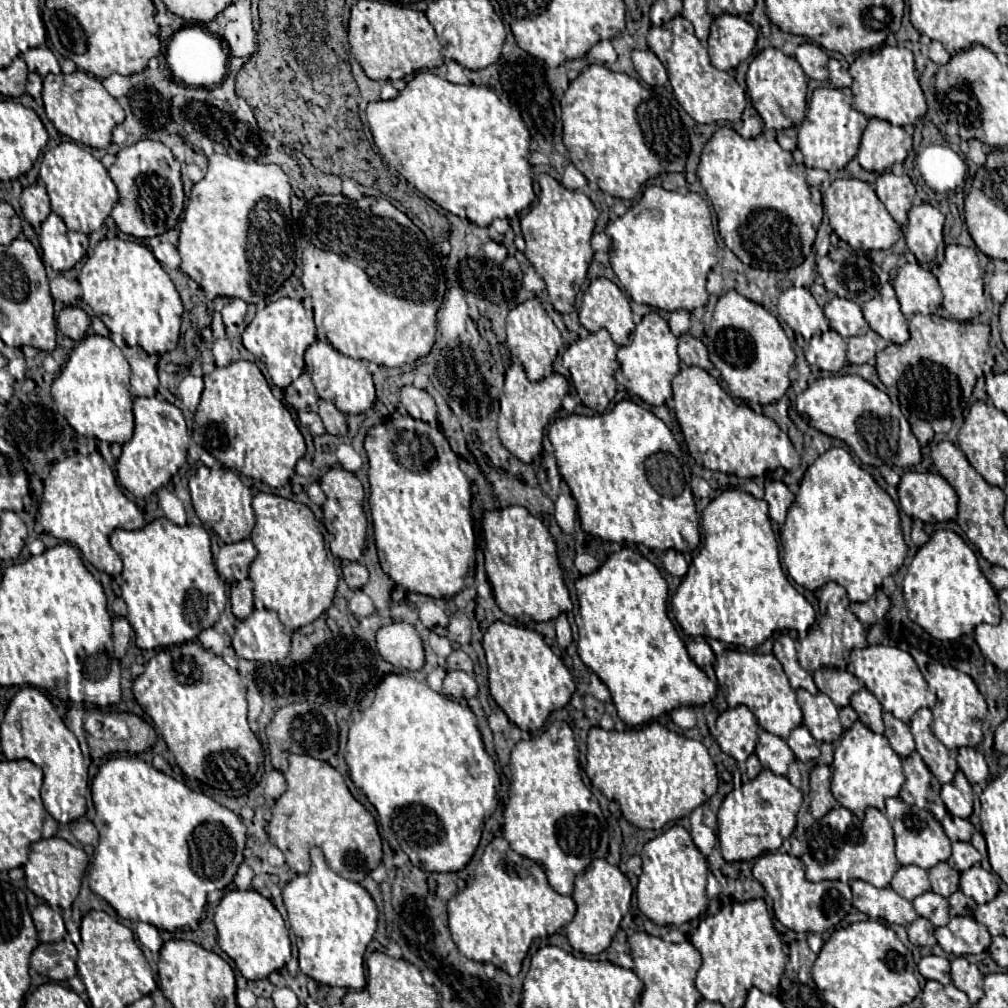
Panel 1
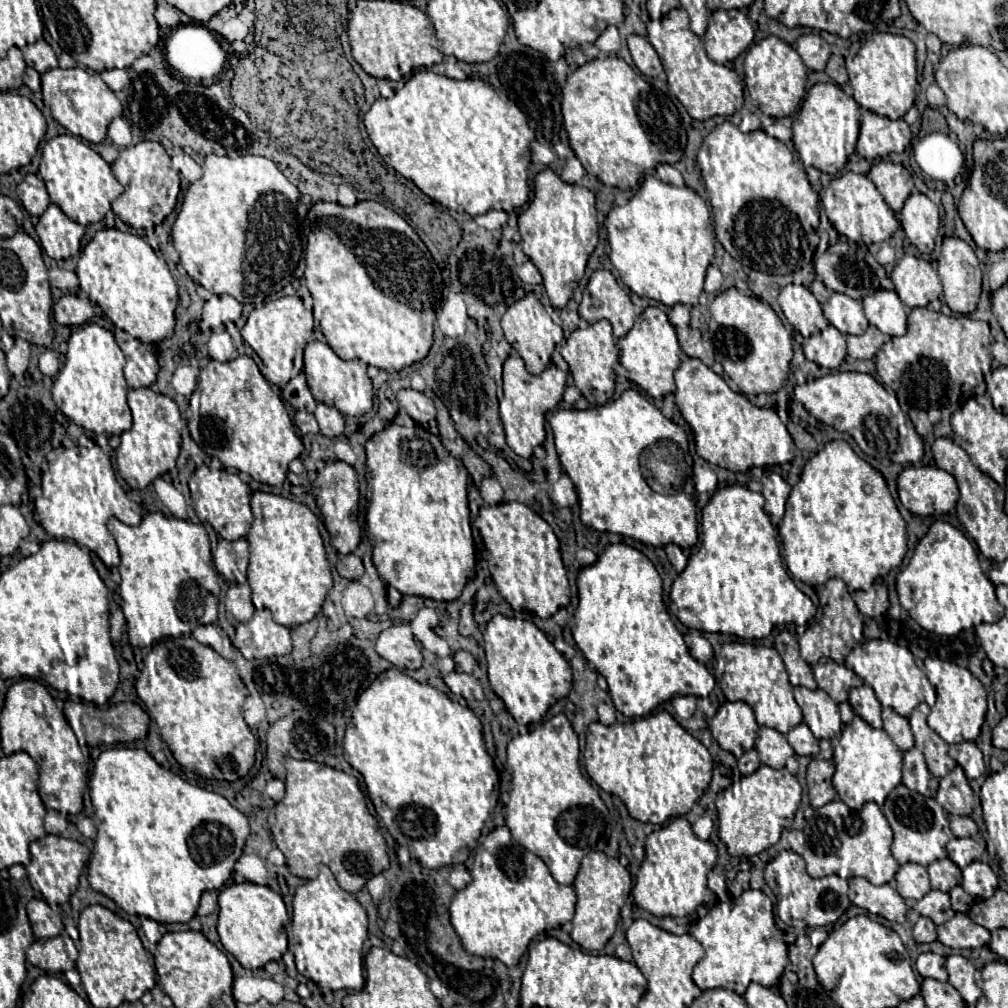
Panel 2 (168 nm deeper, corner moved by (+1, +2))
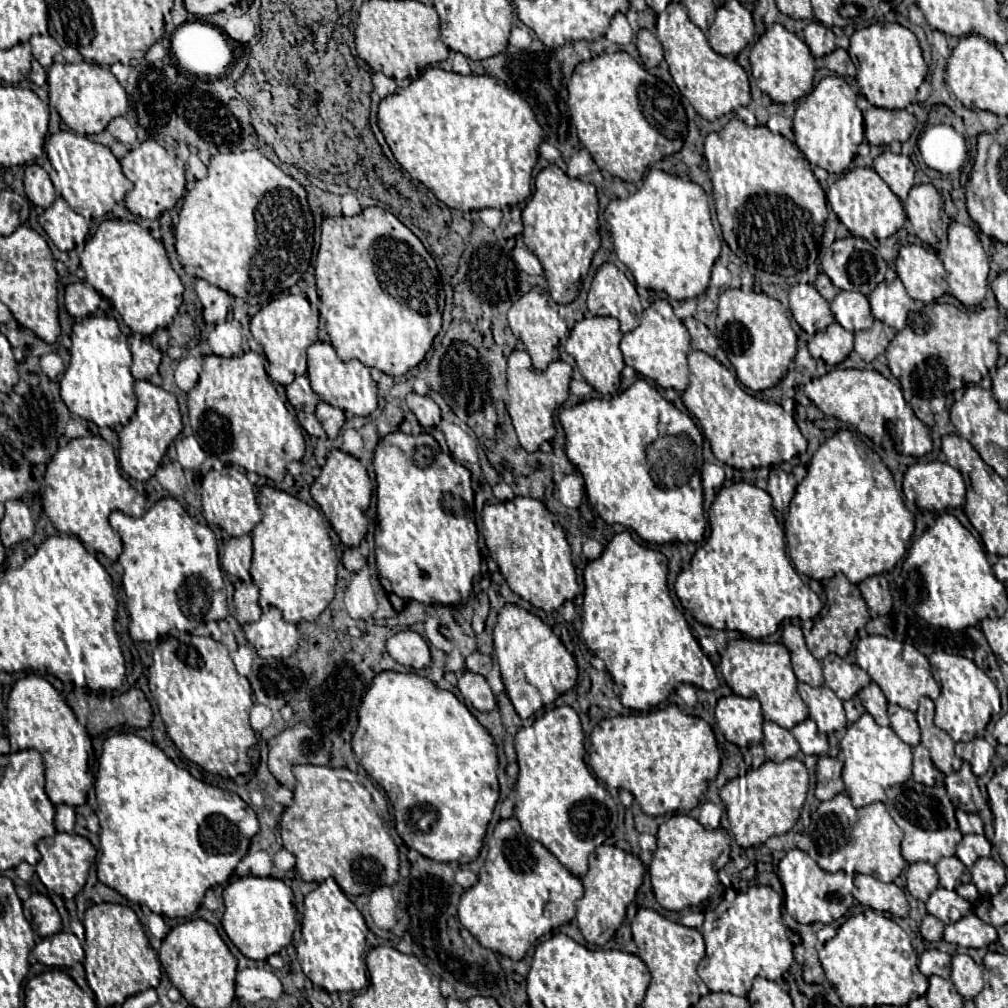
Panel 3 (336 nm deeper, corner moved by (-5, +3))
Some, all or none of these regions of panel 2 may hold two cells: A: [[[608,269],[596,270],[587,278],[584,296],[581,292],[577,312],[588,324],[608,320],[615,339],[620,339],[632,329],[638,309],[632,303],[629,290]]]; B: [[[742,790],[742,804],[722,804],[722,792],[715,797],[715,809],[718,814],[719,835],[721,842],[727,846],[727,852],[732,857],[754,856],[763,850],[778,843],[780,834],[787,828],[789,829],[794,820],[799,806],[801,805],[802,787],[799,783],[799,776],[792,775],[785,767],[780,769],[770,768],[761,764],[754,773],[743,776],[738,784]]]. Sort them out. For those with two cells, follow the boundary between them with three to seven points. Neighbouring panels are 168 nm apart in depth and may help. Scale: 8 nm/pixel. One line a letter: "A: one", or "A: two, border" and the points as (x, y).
A: one
B: one

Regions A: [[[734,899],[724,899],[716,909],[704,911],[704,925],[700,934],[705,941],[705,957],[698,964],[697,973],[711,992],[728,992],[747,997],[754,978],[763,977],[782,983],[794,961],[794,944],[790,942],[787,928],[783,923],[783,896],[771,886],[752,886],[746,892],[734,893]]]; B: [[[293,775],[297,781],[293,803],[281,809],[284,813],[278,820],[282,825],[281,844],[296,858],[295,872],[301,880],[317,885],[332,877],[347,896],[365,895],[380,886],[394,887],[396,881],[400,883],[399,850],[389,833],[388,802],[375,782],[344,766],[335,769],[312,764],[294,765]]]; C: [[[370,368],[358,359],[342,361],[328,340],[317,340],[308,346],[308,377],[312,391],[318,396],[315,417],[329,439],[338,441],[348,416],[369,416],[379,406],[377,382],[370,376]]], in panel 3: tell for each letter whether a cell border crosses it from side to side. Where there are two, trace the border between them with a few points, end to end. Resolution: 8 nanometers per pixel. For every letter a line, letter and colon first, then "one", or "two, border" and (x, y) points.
A: one
B: one
C: two, border (319, 402), (327, 402), (332, 406), (340, 408), (348, 415)

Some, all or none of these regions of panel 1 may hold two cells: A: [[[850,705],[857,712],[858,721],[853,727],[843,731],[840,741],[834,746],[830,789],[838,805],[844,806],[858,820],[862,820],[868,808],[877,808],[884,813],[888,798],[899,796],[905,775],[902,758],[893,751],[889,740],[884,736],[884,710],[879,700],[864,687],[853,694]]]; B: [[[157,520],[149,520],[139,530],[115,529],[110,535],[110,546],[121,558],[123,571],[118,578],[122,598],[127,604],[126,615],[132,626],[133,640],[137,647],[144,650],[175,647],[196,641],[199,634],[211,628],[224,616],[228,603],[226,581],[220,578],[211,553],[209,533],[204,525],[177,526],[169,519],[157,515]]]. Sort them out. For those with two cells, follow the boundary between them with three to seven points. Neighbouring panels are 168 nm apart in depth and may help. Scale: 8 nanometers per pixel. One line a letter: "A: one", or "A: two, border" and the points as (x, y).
A: two, border (858, 721), (876, 733), (883, 735)
B: one

